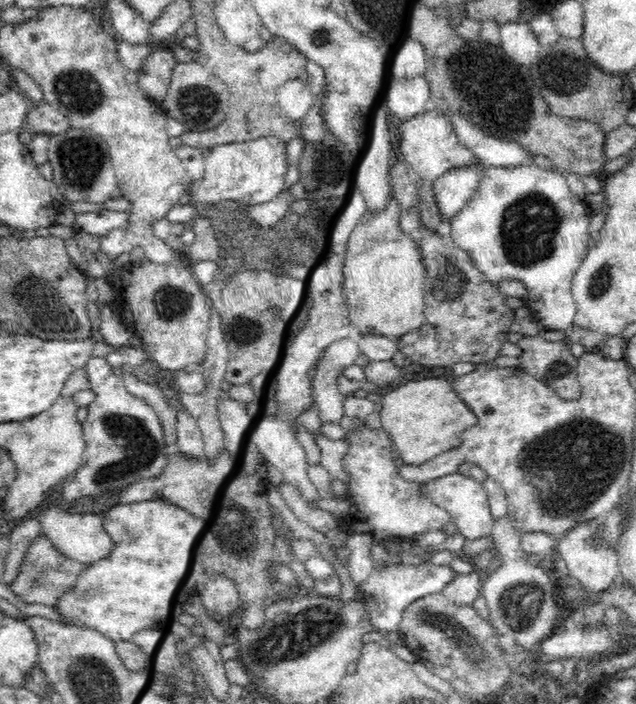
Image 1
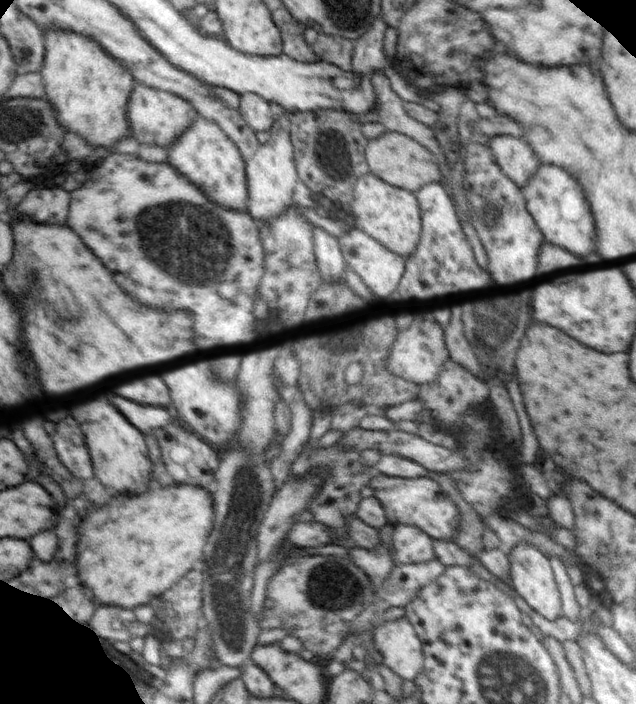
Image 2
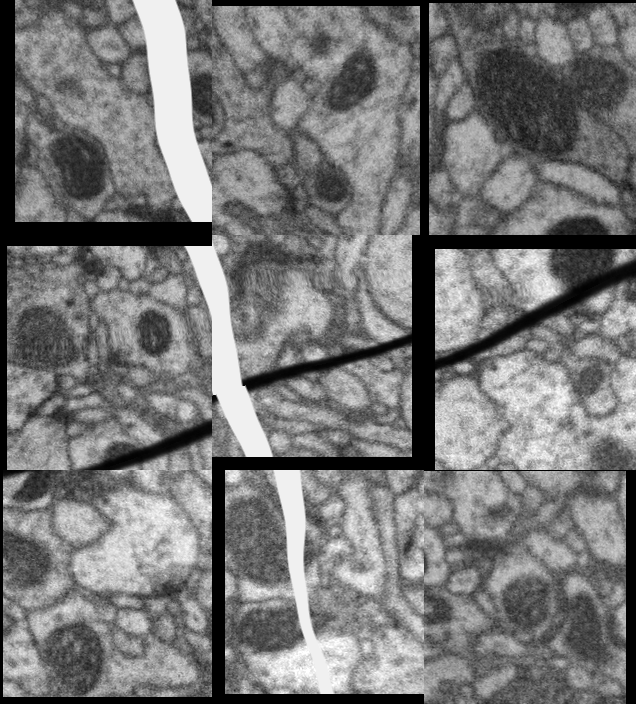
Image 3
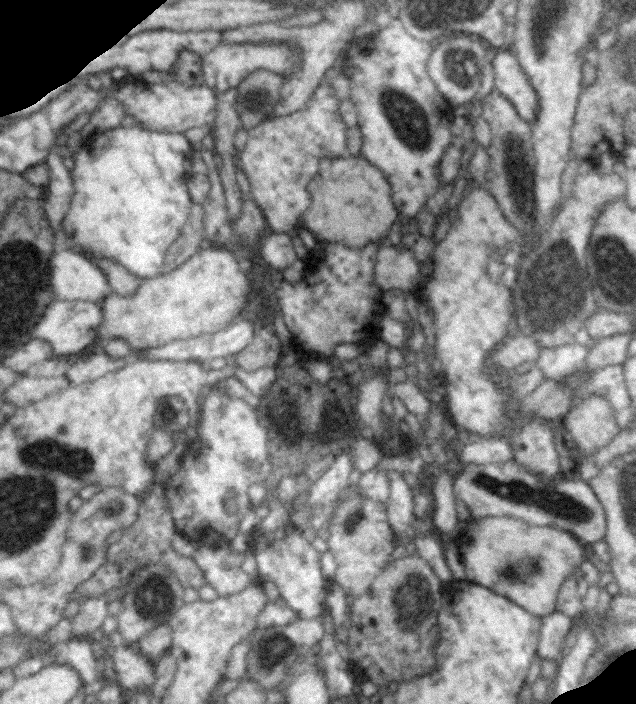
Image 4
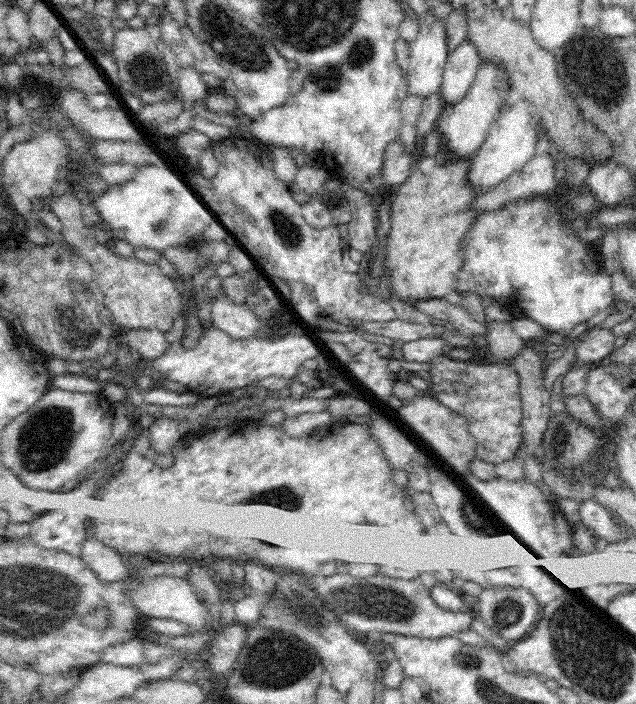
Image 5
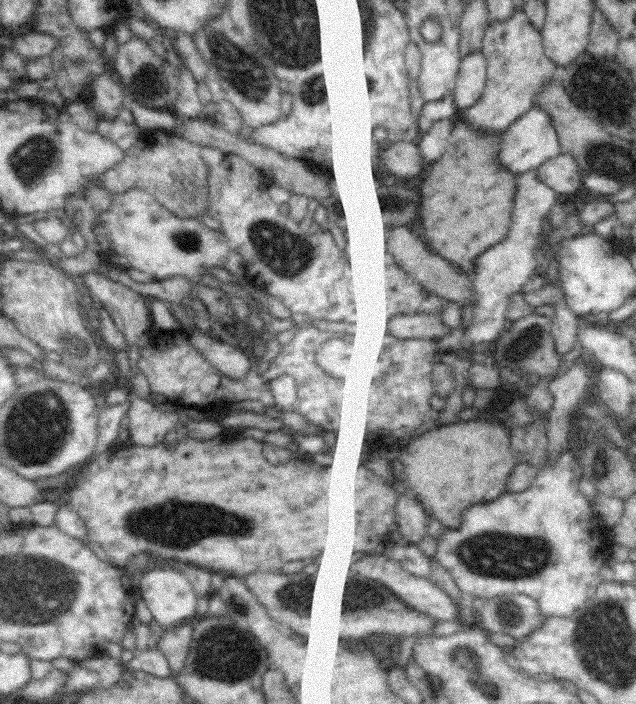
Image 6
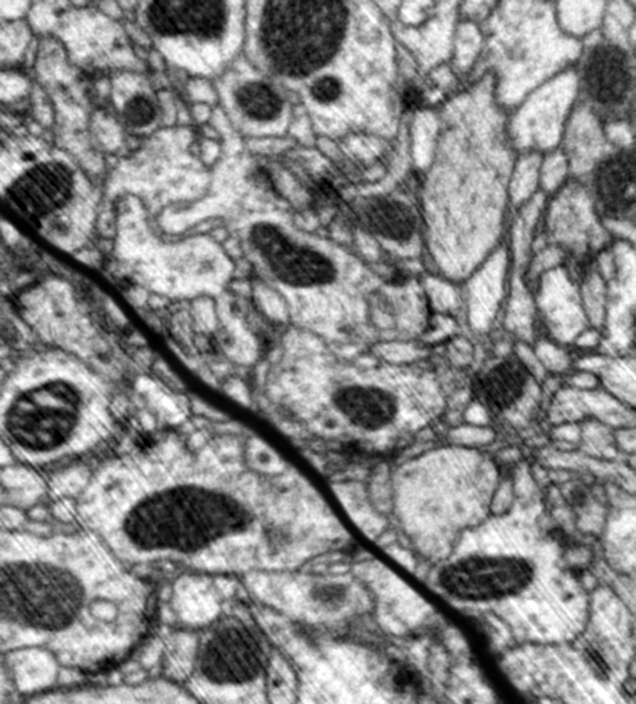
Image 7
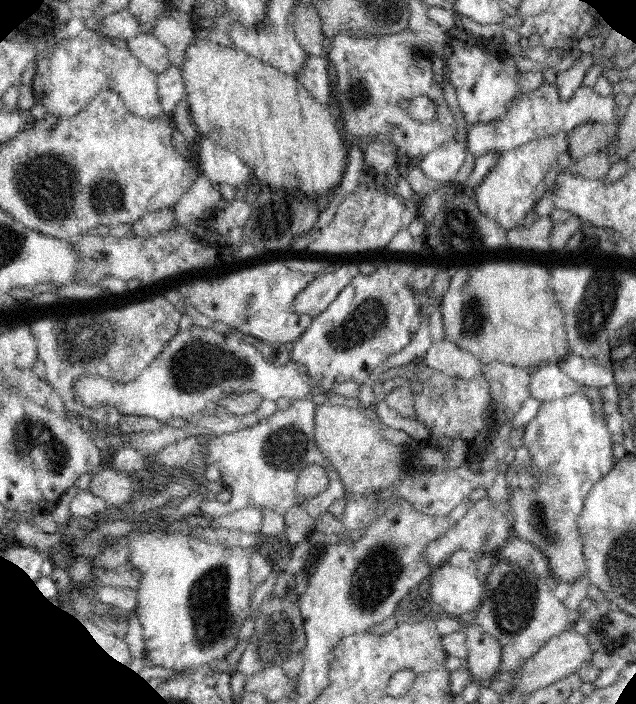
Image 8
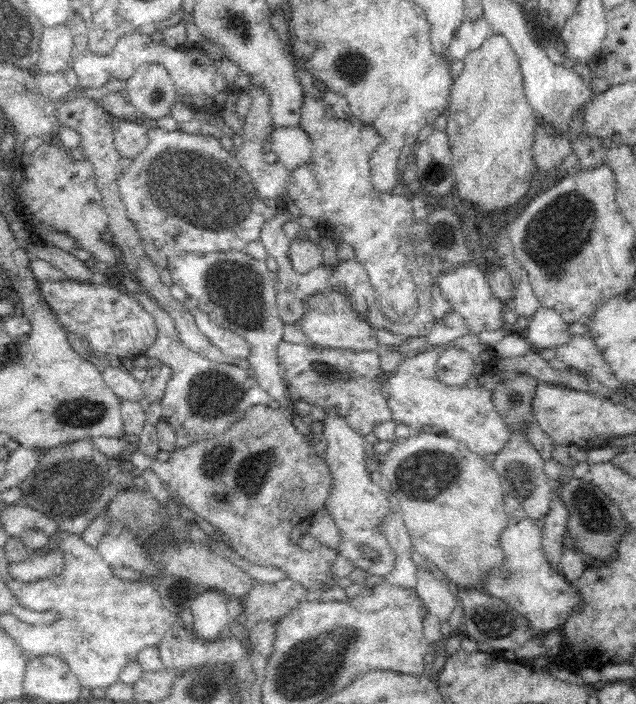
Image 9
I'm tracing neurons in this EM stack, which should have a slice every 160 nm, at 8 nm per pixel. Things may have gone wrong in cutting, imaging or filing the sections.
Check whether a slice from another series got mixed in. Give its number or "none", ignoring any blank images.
2

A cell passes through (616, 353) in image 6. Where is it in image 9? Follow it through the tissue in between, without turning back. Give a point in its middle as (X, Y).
(547, 330)

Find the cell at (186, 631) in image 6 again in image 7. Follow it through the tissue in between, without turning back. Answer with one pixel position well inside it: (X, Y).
(182, 649)

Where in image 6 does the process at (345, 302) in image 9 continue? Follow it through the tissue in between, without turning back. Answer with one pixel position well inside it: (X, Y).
(424, 326)

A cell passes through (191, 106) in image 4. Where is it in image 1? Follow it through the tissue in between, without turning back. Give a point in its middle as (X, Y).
(619, 284)

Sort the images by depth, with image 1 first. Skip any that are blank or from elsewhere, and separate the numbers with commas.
1, 3, 4, 5, 6, 7, 8, 9

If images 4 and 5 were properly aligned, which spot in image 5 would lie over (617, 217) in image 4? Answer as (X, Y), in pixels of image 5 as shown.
(330, 685)

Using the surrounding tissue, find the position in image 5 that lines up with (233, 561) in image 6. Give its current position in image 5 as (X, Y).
(271, 571)

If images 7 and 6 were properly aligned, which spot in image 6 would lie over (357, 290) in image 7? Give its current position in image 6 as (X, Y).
(337, 280)

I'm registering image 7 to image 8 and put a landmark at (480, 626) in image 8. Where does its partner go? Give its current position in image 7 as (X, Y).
(189, 649)

